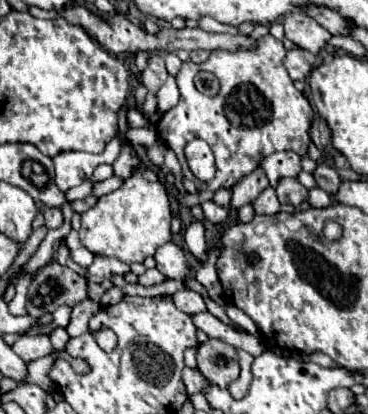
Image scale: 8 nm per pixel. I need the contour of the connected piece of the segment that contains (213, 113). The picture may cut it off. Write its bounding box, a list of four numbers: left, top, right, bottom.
[157,34,313,190]

